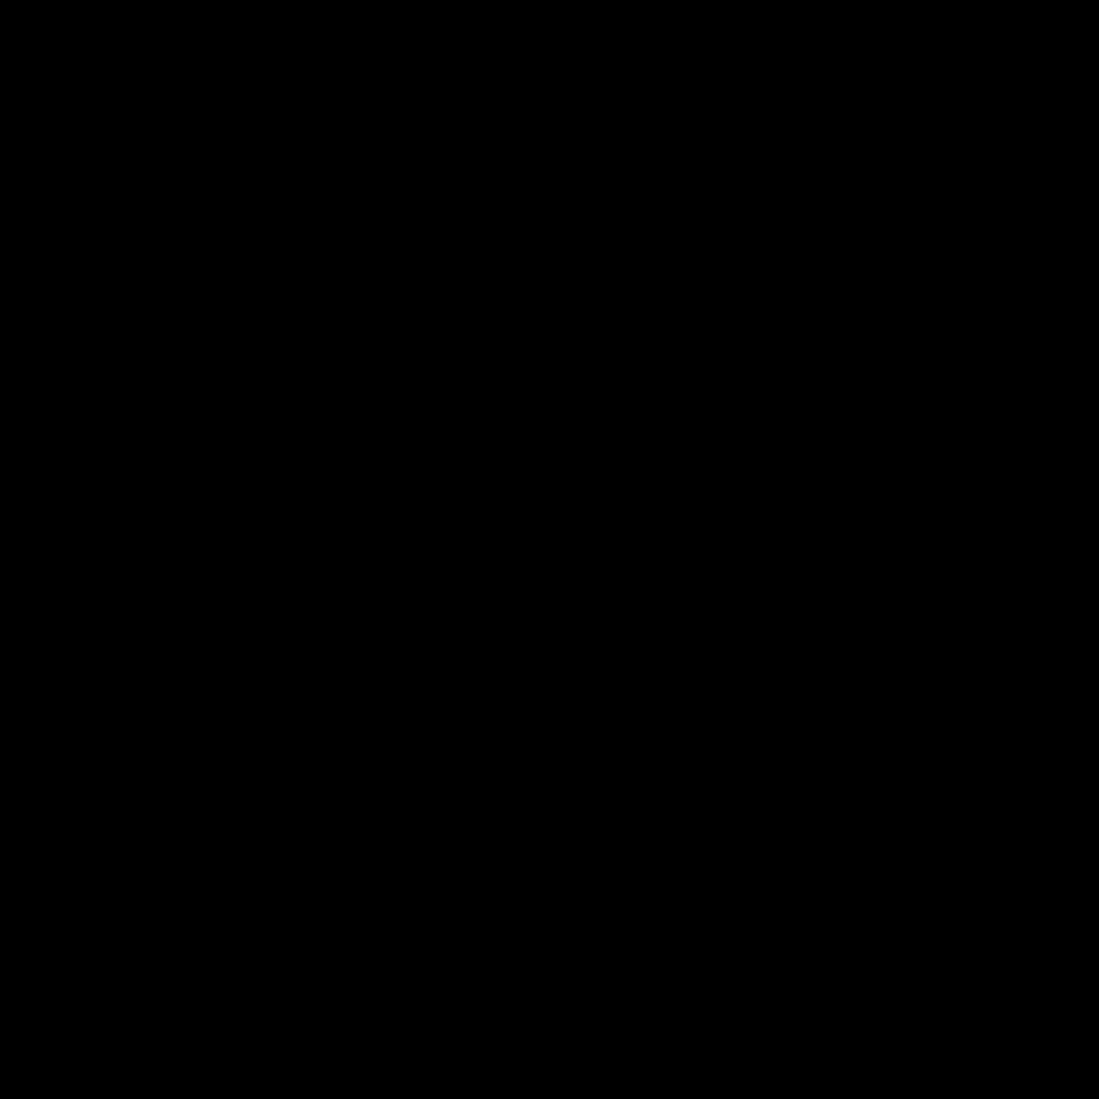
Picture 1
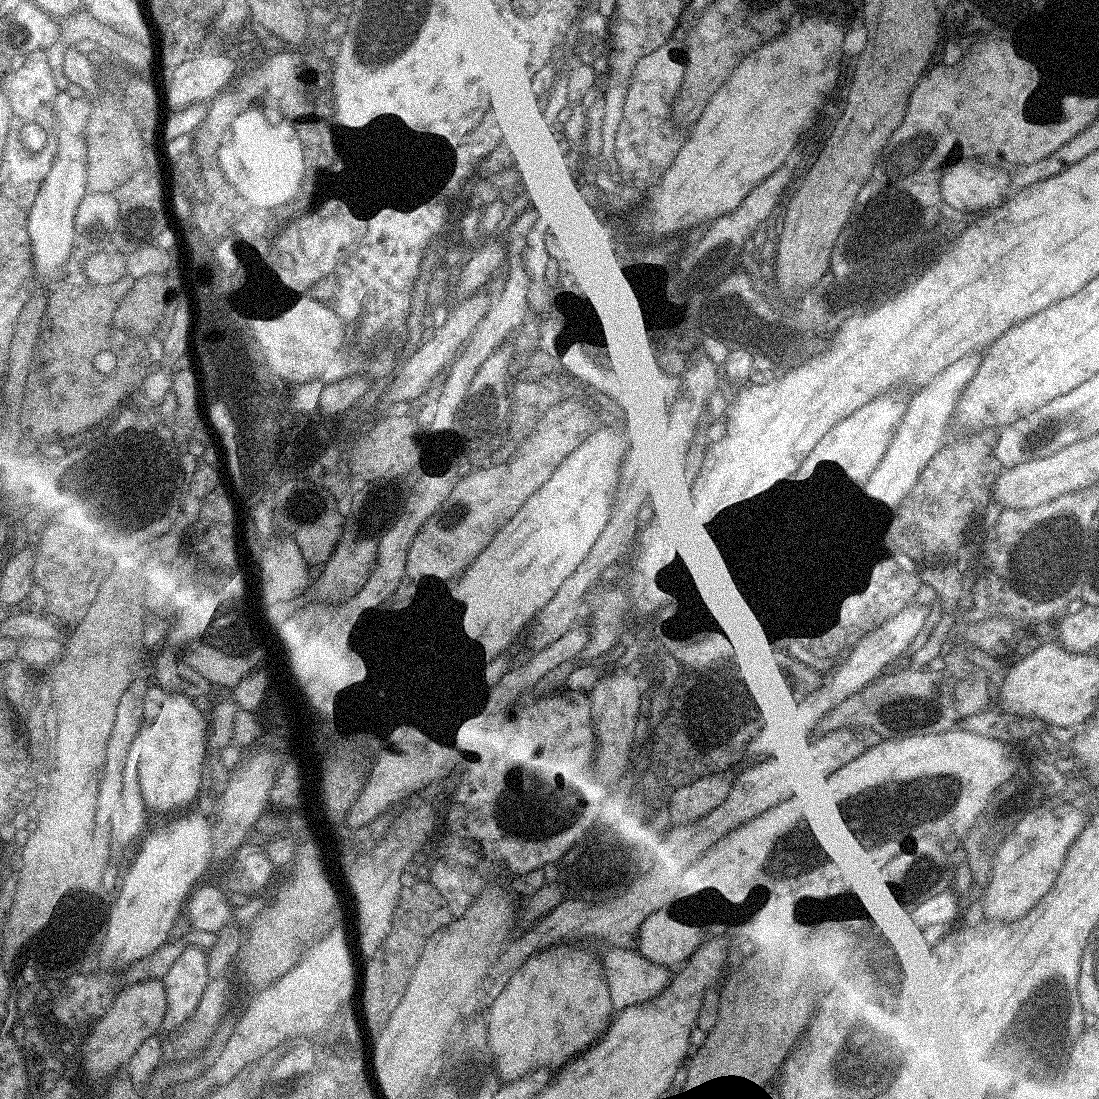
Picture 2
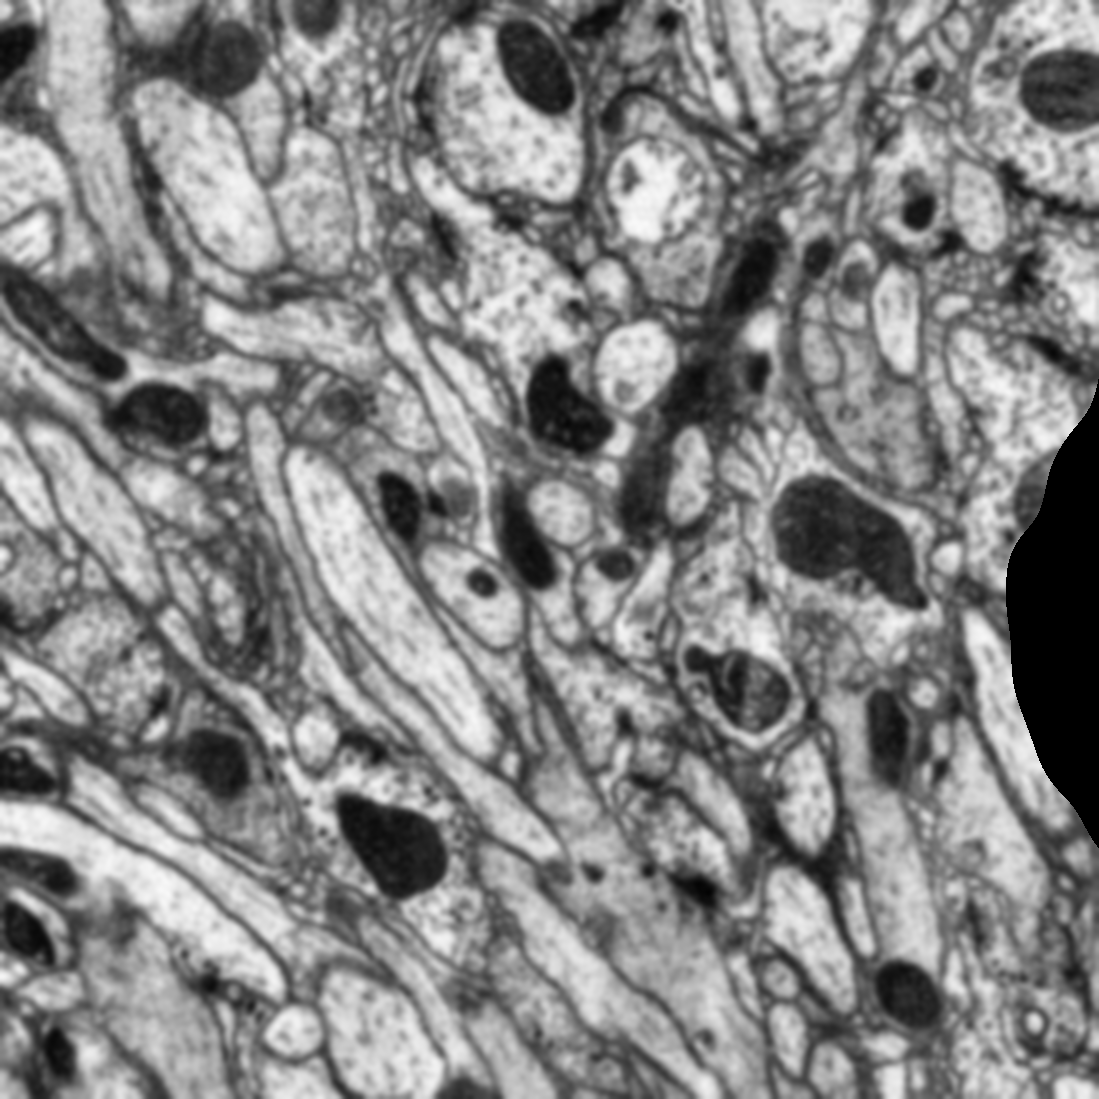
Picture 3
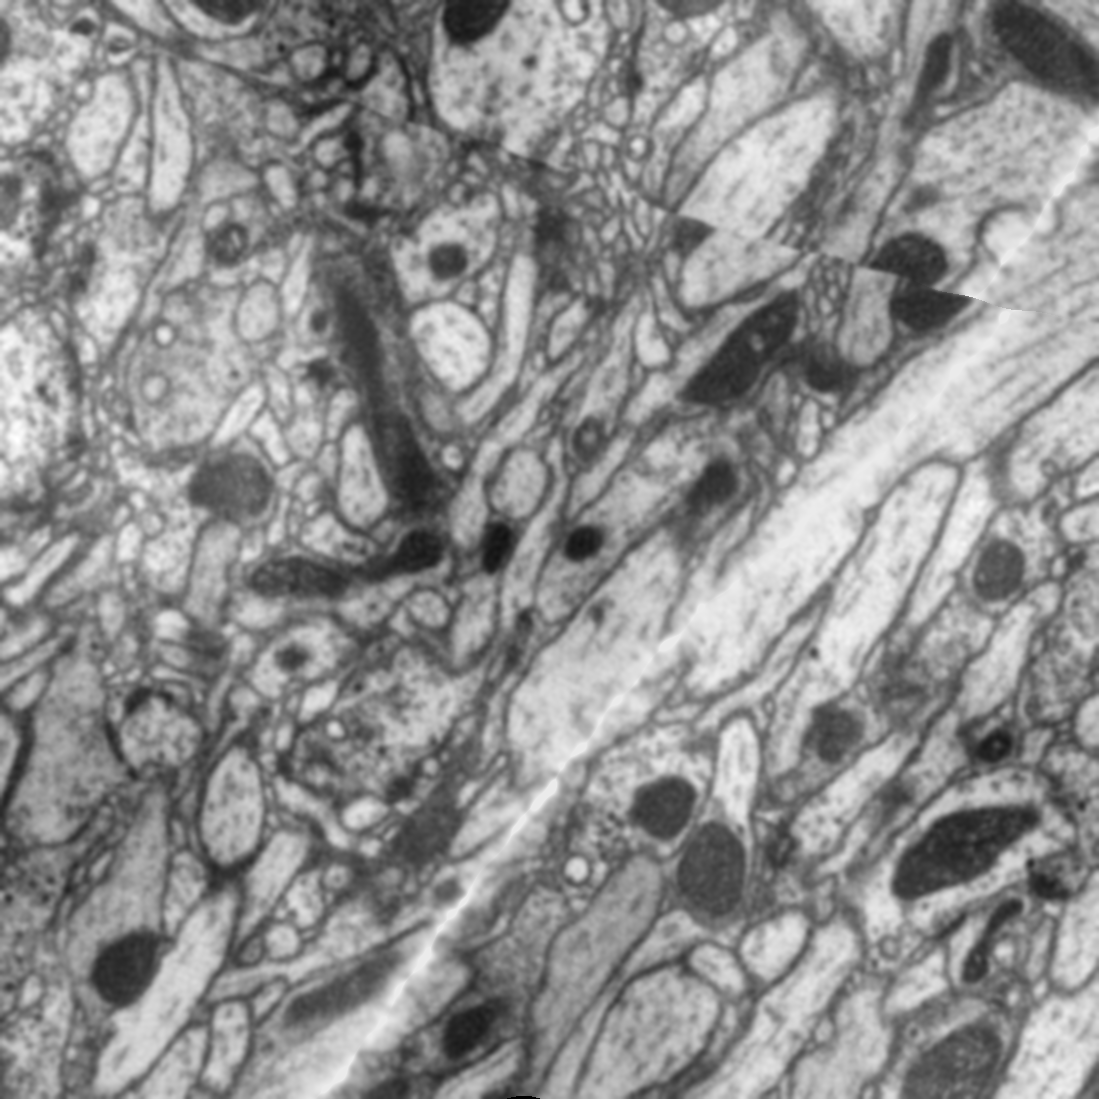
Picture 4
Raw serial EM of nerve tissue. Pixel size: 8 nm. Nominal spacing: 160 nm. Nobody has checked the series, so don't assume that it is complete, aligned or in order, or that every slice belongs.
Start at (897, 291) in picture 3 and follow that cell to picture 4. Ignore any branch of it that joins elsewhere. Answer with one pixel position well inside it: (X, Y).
(175, 152)

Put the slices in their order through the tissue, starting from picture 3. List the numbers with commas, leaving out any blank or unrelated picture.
3, 2, 4

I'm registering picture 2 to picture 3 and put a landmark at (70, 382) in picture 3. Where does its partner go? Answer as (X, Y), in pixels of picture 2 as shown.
(900, 307)

